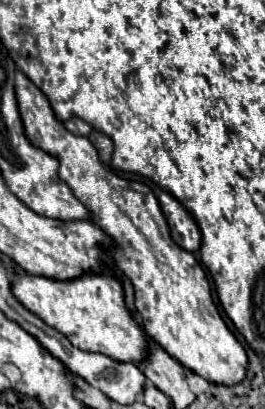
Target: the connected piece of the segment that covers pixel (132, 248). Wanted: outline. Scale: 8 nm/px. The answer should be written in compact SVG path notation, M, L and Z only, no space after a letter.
M16 73L16 101L18 101L18 111L20 111L20 119L24 125L24 133L28 137L28 141L46 151L48 155L56 157L60 161L60 179L68 183L68 187L72 189L72 193L88 207L92 221L106 231L114 243L118 245L108 257L114 259L114 263L118 265L118 269L128 275L128 279L134 285L134 295L136 295L136 311L142 317L142 327L144 331L170 355L174 357L182 367L194 371L196 375L204 377L210 383L216 385L238 385L238 381L242 381L242 377L246 377L246 351L242 347L242 343L236 339L236 335L224 325L214 299L212 299L212 291L210 291L210 283L208 277L204 273L204 269L200 267L200 263L194 259L194 255L186 249L182 249L180 245L176 245L170 237L170 229L168 223L162 215L162 209L158 205L158 199L154 197L152 189L144 183L134 183L134 181L126 181L122 177L118 177L114 171L110 171L108 167L102 165L102 161L98 159L98 151L94 149L94 145L90 143L88 137L82 135L72 135L54 115L48 97L24 75L24 73Z

